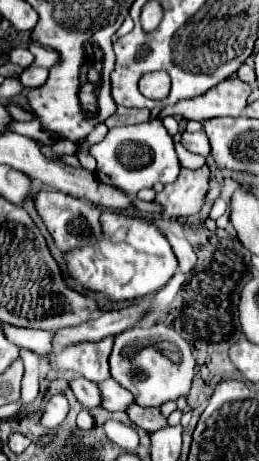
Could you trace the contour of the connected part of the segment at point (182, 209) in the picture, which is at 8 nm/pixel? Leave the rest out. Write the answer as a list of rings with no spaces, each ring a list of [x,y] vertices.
[[[207,165],[197,171],[183,167],[179,179],[173,185],[165,185],[165,189],[157,193],[155,203],[163,207],[163,213],[167,217],[189,217],[201,211],[207,189],[209,189]]]

